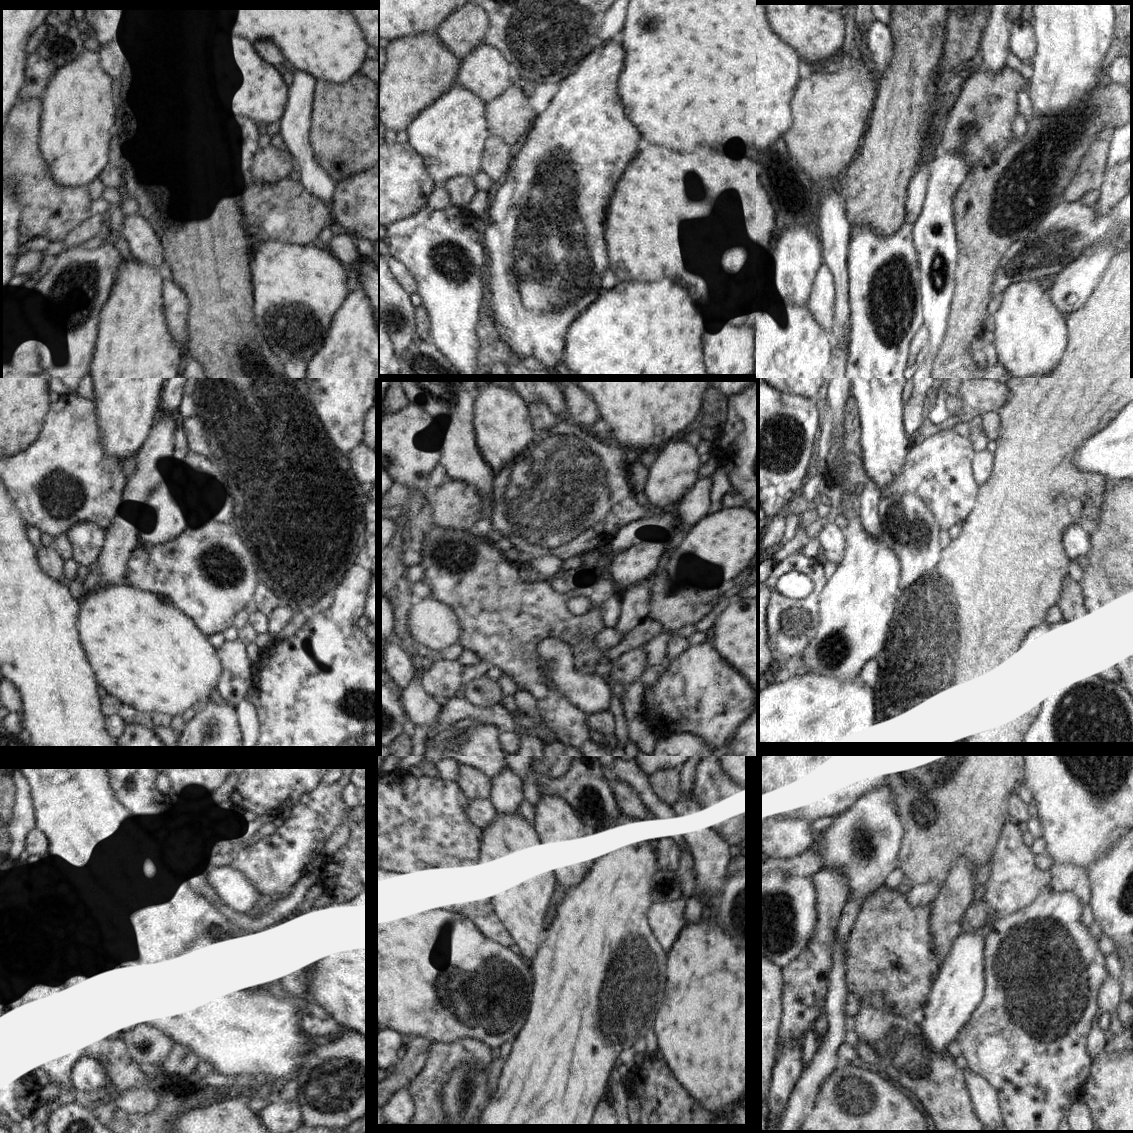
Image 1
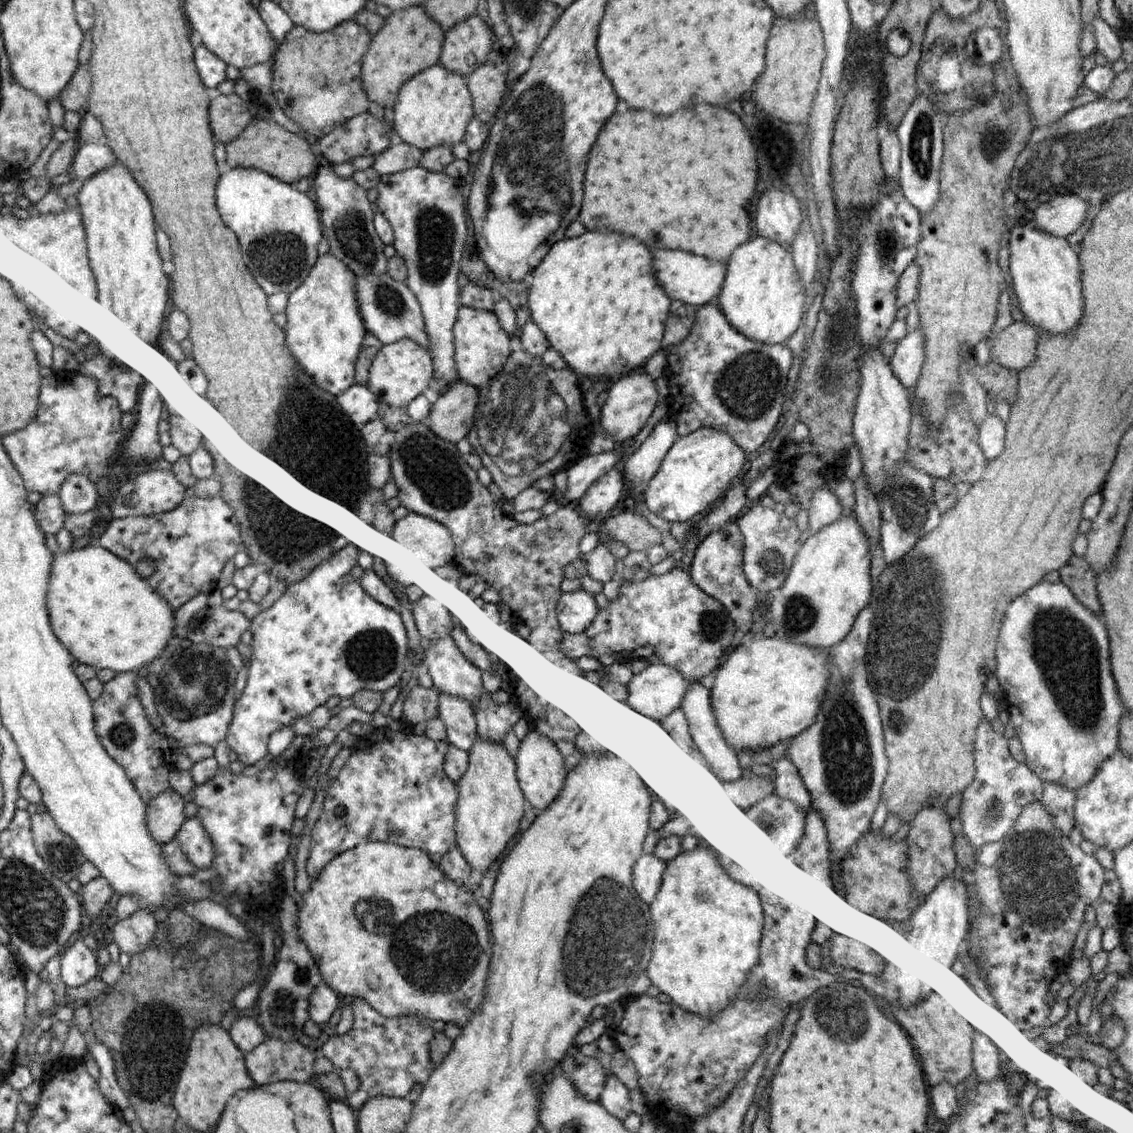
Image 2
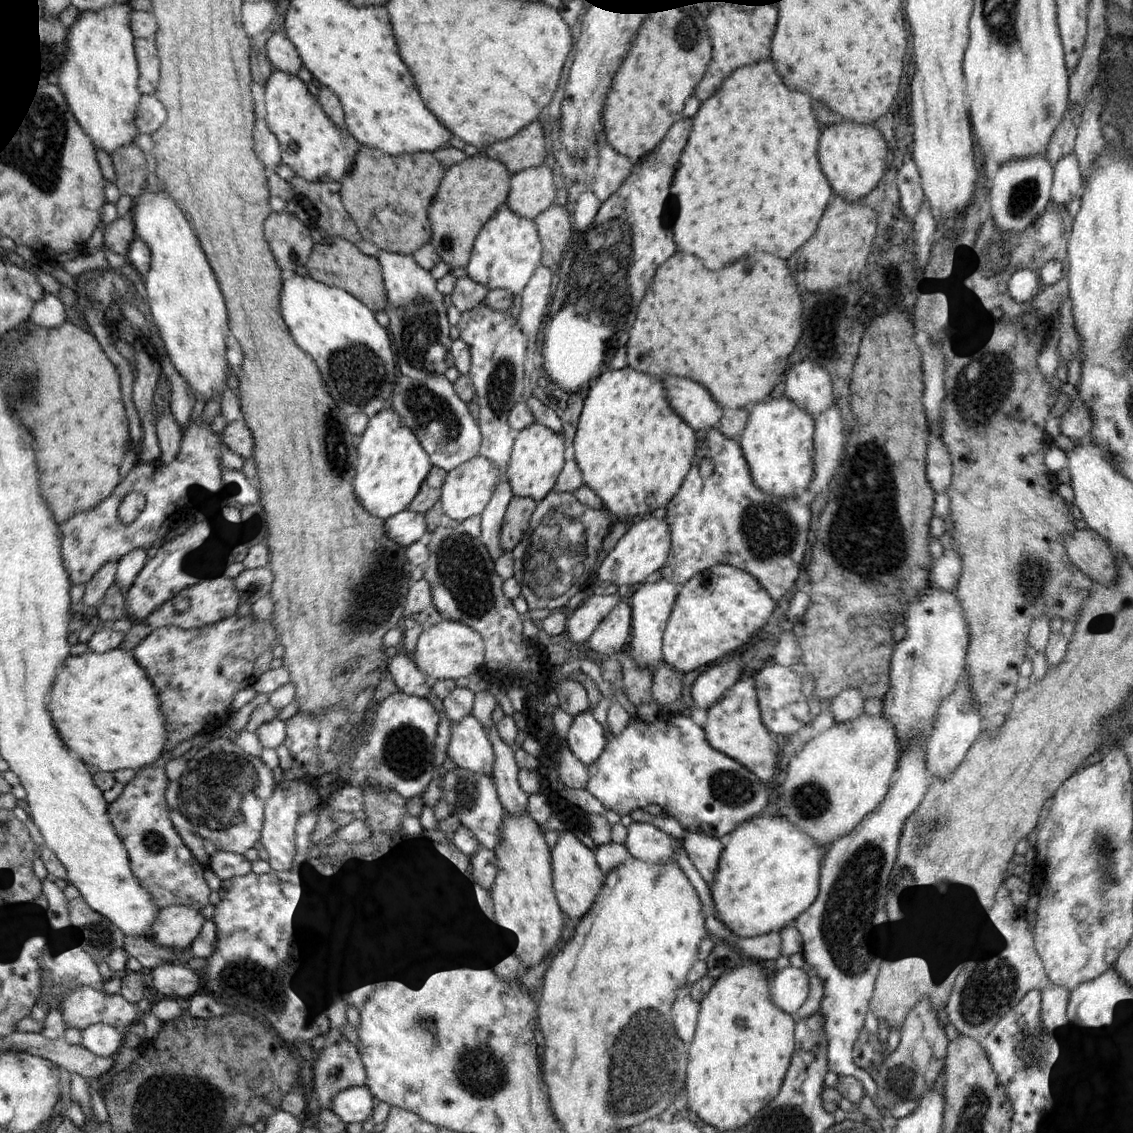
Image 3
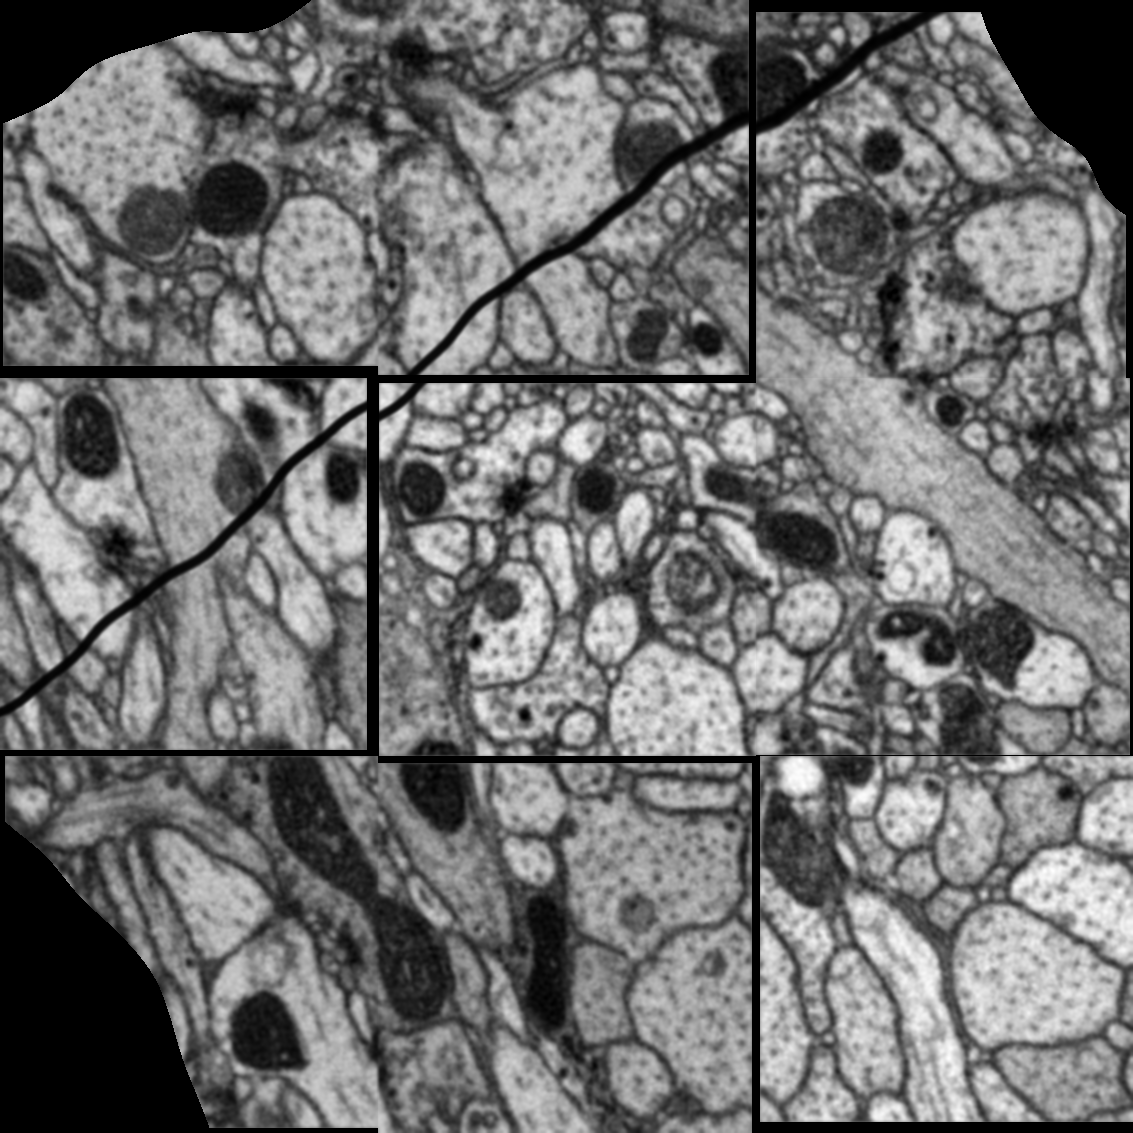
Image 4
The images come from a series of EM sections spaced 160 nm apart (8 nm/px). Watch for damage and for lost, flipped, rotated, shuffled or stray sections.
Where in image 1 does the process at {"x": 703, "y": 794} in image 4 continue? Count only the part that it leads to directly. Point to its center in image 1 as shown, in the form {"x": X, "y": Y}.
{"x": 729, "y": 355}

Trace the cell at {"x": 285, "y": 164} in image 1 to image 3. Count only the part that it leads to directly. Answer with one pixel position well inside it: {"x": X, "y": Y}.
{"x": 291, "y": 239}

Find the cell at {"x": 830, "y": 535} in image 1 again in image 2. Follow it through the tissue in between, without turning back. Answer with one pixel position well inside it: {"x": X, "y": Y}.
{"x": 825, "y": 510}

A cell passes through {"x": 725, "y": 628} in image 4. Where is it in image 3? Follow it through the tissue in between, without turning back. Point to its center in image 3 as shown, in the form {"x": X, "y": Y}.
{"x": 571, "y": 479}

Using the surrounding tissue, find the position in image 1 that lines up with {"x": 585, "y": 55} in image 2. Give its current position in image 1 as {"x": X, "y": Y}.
{"x": 609, "y": 95}

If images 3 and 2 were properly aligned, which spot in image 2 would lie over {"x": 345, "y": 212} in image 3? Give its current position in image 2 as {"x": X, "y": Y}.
{"x": 273, "y": 96}

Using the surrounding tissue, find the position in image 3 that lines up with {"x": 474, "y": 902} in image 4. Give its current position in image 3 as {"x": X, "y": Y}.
{"x": 887, "y": 409}

